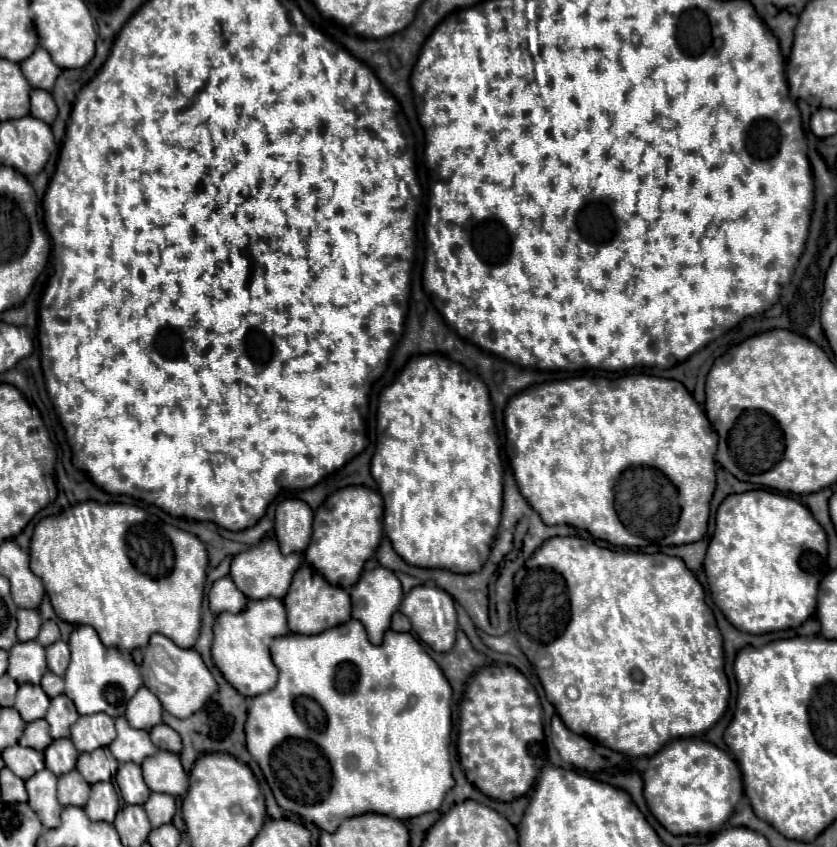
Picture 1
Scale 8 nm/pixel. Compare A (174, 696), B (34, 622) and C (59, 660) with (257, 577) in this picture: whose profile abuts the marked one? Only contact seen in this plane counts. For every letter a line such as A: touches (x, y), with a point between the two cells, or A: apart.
A: apart
B: apart
C: apart

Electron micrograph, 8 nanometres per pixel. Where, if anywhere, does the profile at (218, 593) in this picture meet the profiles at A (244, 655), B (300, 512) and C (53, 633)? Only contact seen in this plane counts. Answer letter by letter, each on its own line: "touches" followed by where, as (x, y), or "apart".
A: touches (233, 613)
B: apart
C: apart

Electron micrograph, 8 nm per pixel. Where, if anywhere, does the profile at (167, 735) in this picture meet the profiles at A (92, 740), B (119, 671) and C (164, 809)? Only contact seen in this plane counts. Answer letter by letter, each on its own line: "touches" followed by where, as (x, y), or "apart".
A: apart
B: apart
C: apart

